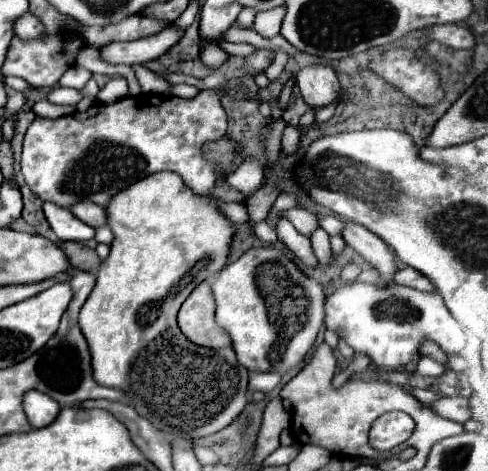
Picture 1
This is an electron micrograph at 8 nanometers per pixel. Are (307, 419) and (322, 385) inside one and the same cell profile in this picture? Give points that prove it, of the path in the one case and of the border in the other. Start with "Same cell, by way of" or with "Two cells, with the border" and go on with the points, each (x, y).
Same cell, by way of (320, 404)

